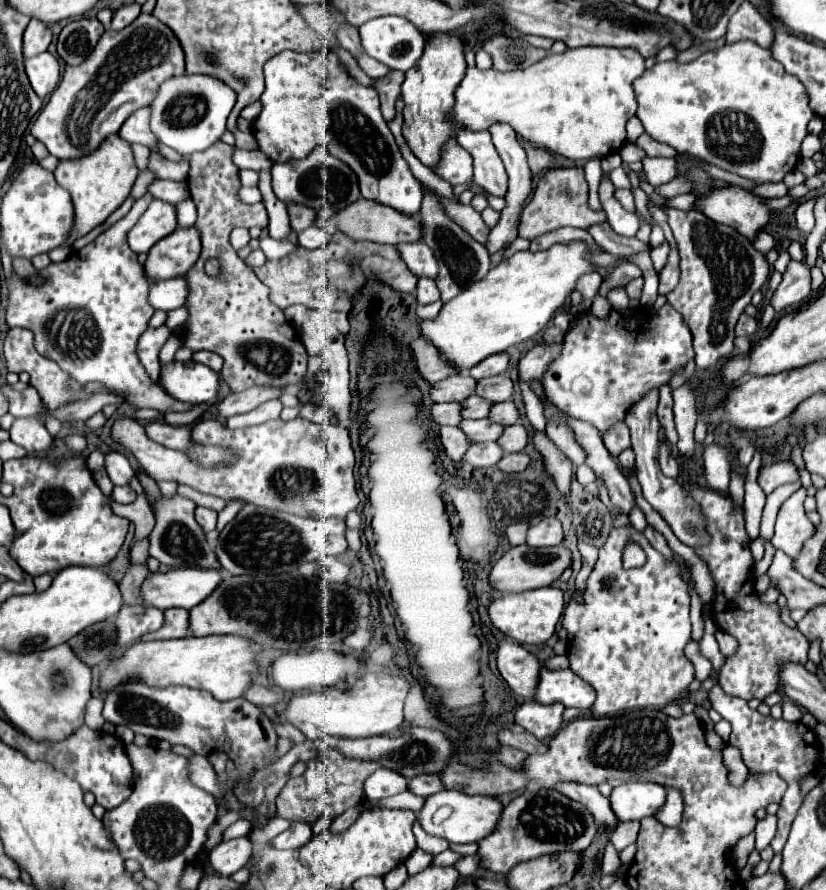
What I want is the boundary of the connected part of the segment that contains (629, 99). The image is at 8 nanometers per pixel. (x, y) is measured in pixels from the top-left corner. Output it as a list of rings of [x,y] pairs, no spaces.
[[[587,46],[565,50],[563,54],[545,56],[541,62],[529,66],[527,70],[515,72],[497,72],[497,70],[479,70],[467,68],[465,78],[461,80],[455,92],[453,124],[465,126],[471,130],[489,128],[495,122],[507,122],[511,128],[527,142],[535,146],[545,146],[547,150],[561,154],[571,160],[591,160],[605,158],[613,152],[619,152],[623,146],[625,124],[635,114],[637,102],[631,88],[631,82],[645,72],[645,58],[633,48],[605,48],[605,46]]]

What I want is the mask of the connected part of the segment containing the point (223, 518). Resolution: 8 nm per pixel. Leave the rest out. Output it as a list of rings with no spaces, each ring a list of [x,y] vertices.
[[[233,500],[233,502],[227,502],[225,510],[219,514],[219,522],[217,522],[216,529],[222,531],[225,528],[225,524],[243,508],[243,502],[241,500]]]

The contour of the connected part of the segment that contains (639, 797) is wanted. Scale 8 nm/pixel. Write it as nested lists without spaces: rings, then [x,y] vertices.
[[[627,782],[623,786],[613,788],[609,800],[617,820],[625,822],[655,816],[665,804],[665,798],[665,786],[657,786],[653,782]]]

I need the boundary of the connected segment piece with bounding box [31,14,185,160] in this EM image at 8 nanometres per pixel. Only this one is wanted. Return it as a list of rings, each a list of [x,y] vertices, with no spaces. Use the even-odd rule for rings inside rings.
[[[141,14],[133,24],[129,24],[121,32],[107,32],[99,38],[93,54],[79,66],[67,66],[65,74],[59,82],[59,86],[53,90],[47,106],[39,112],[31,134],[43,142],[49,150],[49,154],[57,156],[59,160],[75,160],[83,158],[87,154],[93,154],[101,142],[109,134],[117,134],[117,130],[123,126],[123,122],[141,106],[149,106],[157,94],[159,84],[173,76],[181,76],[185,72],[185,60],[179,40],[173,36],[173,32],[161,24],[151,14]]]

